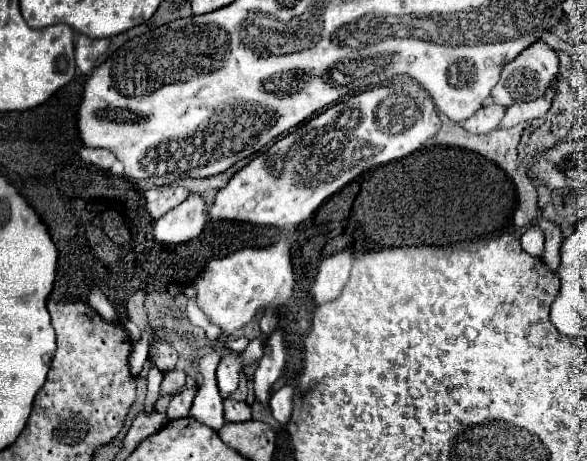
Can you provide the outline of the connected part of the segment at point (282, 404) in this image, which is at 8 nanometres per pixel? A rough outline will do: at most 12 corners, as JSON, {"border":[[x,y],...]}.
{"border":[[283,385],[271,397],[271,413],[287,425],[293,409],[293,387]]}

